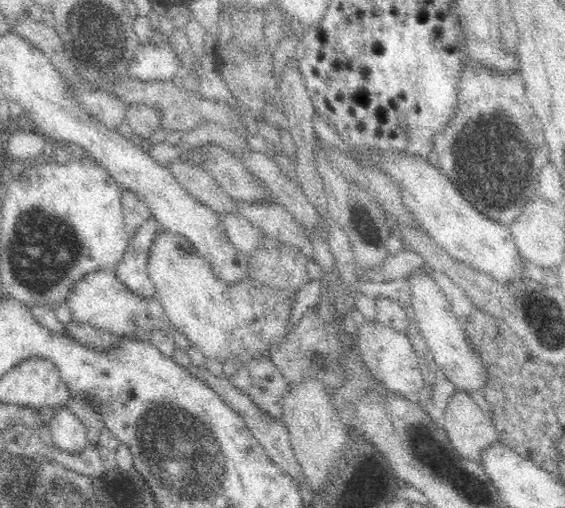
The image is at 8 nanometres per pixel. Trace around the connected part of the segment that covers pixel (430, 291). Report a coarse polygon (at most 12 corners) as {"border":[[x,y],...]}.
{"border":[[428,273],[409,276],[420,335],[457,391],[487,370]]}

